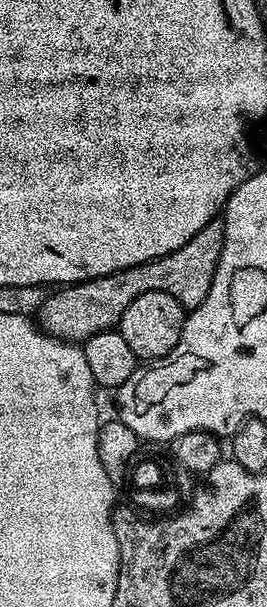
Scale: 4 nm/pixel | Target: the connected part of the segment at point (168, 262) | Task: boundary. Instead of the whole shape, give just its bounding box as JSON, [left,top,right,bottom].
[36,219,224,342]

